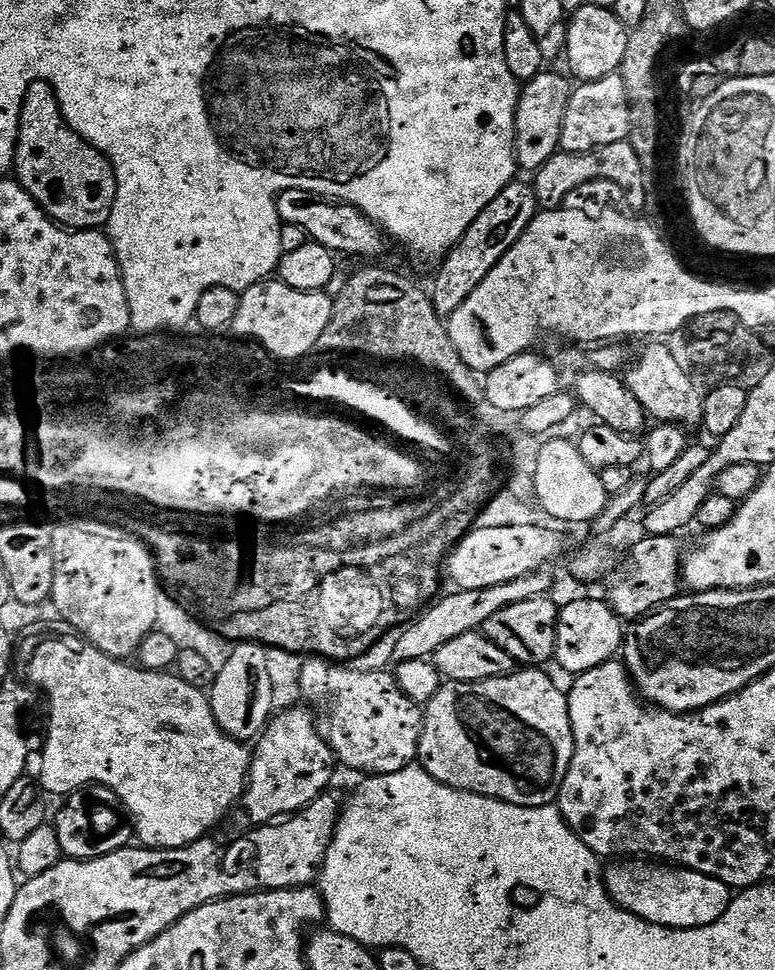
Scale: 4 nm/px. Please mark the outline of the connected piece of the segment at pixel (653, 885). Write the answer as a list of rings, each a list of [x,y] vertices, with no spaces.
[[[620,858],[603,869],[610,898],[622,910],[663,928],[710,926],[726,914],[734,892],[718,878],[648,858]]]

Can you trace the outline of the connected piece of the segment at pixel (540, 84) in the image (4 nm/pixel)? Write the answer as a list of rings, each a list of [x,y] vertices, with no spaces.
[[[539,72],[520,89],[520,101],[514,118],[516,162],[523,171],[525,168],[528,174],[536,173],[539,168],[546,166],[546,162],[550,162],[555,152],[561,151],[562,122],[566,122],[566,106],[570,106],[574,87],[573,81],[561,72]]]

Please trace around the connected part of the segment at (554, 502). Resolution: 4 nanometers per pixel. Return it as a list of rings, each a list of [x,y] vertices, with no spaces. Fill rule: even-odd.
[[[552,438],[537,459],[535,499],[539,507],[569,526],[591,525],[604,513],[609,502],[600,472],[582,458],[579,447],[568,440]]]

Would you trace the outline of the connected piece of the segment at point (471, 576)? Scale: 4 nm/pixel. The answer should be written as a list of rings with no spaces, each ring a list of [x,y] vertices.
[[[505,526],[494,529],[475,527],[466,533],[460,543],[448,553],[446,576],[453,580],[460,590],[482,590],[486,586],[502,586],[502,582],[514,582],[514,578],[522,578],[531,572],[541,571],[547,560],[552,560],[560,552],[561,533],[554,530],[542,530],[539,526]]]

